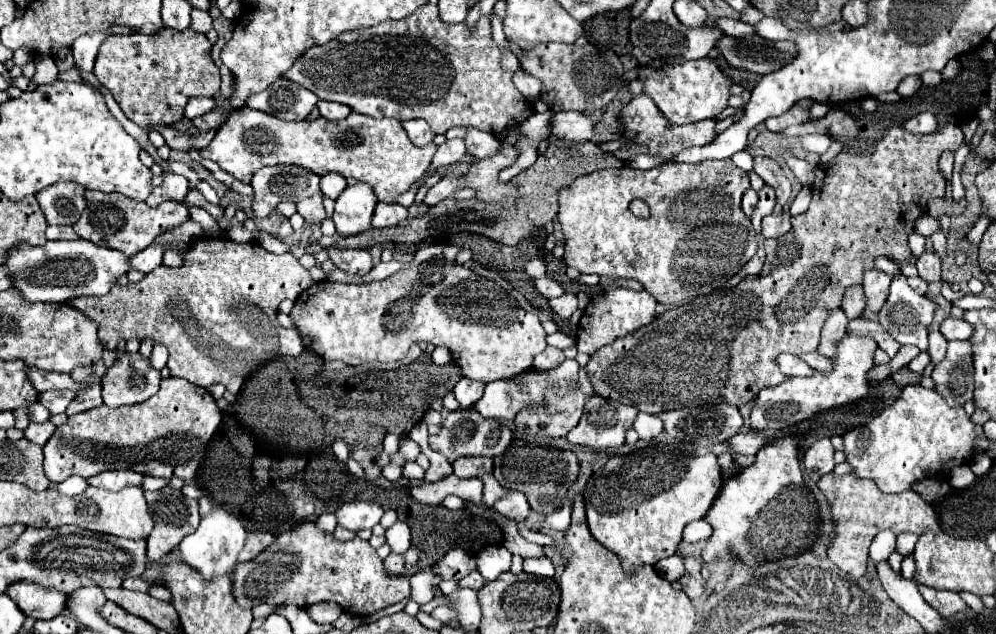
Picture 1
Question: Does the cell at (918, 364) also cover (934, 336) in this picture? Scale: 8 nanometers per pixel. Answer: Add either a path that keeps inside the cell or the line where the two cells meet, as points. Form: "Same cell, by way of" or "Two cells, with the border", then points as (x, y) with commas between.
Two cells, with the border (922, 375), (923, 371), (931, 363), (931, 357), (927, 352)

